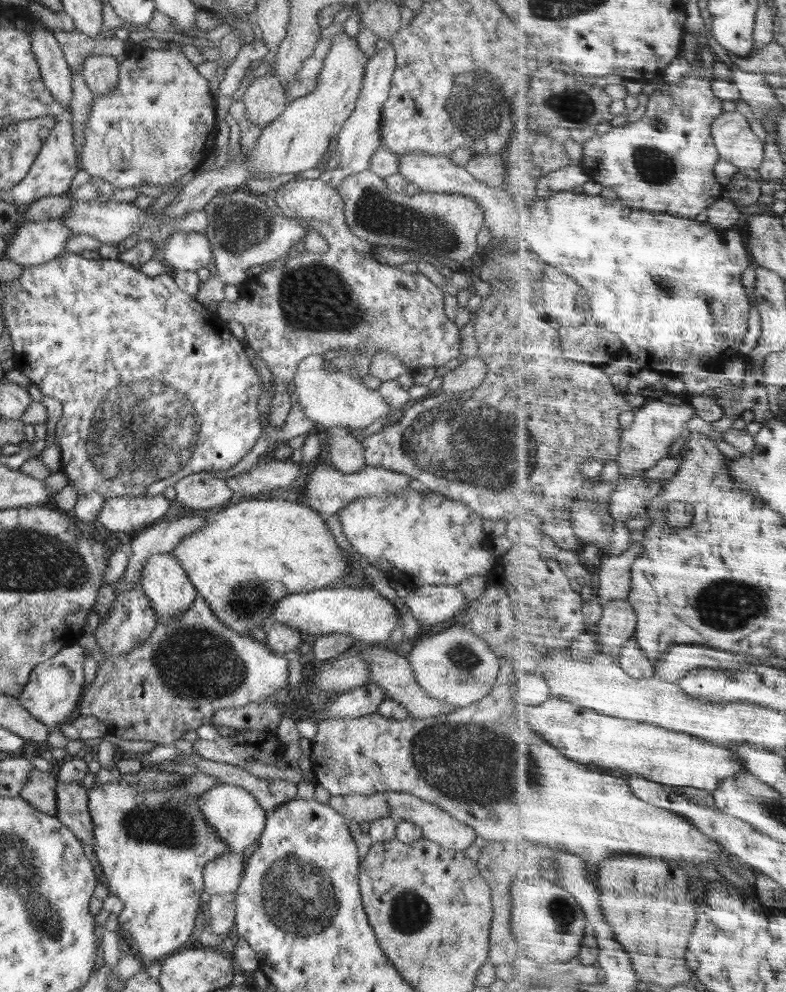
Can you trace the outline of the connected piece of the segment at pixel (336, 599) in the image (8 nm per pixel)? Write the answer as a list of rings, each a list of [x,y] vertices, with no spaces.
[[[364,583],[364,586],[358,588],[335,585],[327,589],[284,596],[278,600],[276,608],[272,608],[270,619],[269,623],[286,623],[297,628],[308,639],[320,634],[342,633],[372,645],[390,640],[392,630],[398,626],[400,612],[392,601]]]

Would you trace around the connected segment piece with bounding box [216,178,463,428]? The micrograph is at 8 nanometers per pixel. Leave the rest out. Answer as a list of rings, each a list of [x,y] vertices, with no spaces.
[[[292,178],[276,190],[273,197],[277,206],[282,208],[288,217],[304,217],[307,223],[315,228],[328,242],[329,249],[325,253],[310,253],[306,250],[300,256],[289,257],[284,266],[263,270],[256,278],[250,278],[246,284],[248,297],[239,298],[237,302],[220,301],[216,314],[225,322],[239,322],[249,341],[248,347],[266,363],[274,379],[274,397],[270,405],[270,424],[274,428],[282,428],[292,402],[293,395],[288,387],[293,383],[298,366],[306,357],[323,355],[332,350],[367,348],[367,354],[373,352],[390,352],[398,355],[398,359],[409,371],[416,368],[445,367],[457,363],[460,353],[460,331],[452,320],[445,315],[444,291],[433,284],[424,274],[418,271],[404,271],[400,265],[390,266],[374,260],[373,246],[354,233],[345,221],[344,201],[340,192],[323,180]]]

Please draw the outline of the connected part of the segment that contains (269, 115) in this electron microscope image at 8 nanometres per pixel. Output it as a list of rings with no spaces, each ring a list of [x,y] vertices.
[[[269,72],[251,80],[241,102],[250,124],[263,129],[282,114],[290,100],[276,74]]]

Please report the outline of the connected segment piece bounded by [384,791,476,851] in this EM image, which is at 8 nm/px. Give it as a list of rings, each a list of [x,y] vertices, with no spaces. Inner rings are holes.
[[[387,791],[384,794],[395,819],[414,822],[423,831],[423,838],[454,851],[466,851],[475,845],[476,832],[435,804],[404,792]]]

